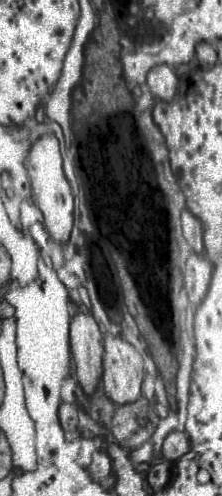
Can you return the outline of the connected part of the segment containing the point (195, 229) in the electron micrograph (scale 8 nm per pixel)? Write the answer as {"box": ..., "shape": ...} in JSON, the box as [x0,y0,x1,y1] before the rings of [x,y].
{"box":[181,211,205,253],"shape":[[[183,211],[181,223],[183,223],[183,235],[185,235],[187,243],[191,245],[193,251],[201,253],[201,251],[205,249],[205,245],[203,245],[203,227],[201,227],[201,221],[199,221],[193,213]]]}

